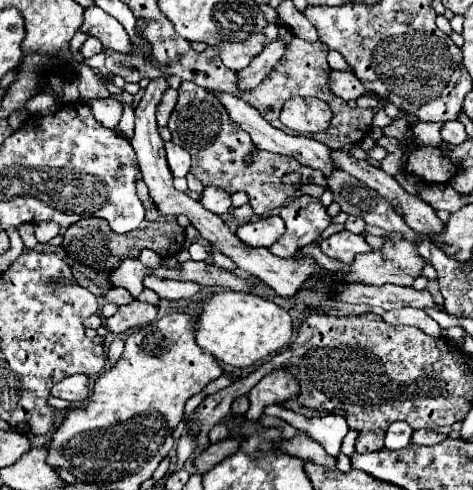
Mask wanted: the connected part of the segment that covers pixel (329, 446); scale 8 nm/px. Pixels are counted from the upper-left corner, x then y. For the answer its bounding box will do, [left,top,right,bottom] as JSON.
[264,405,348,455]

